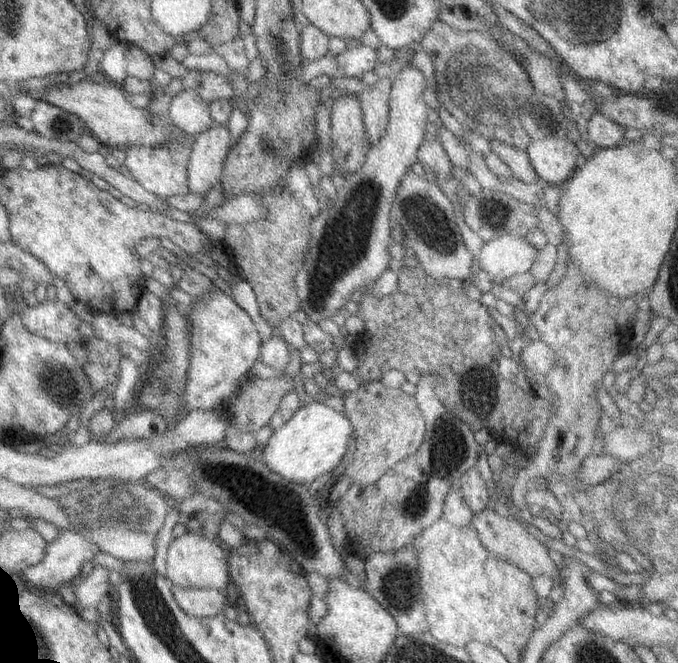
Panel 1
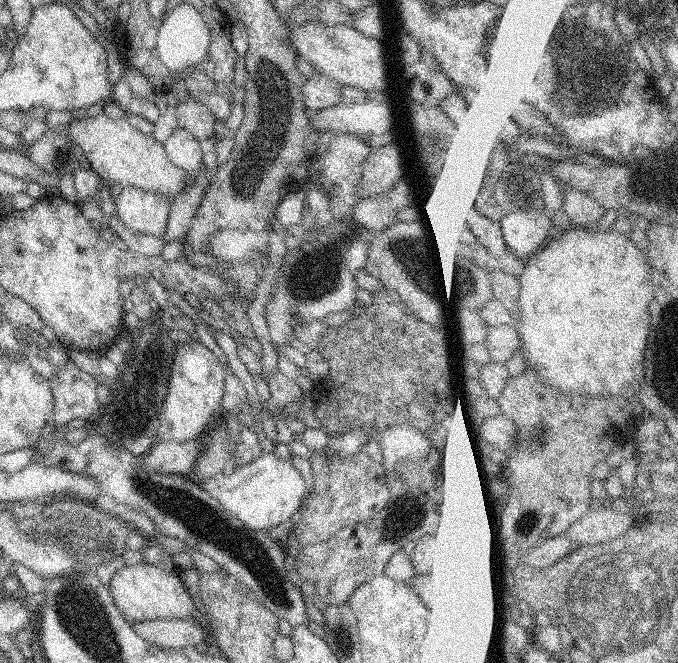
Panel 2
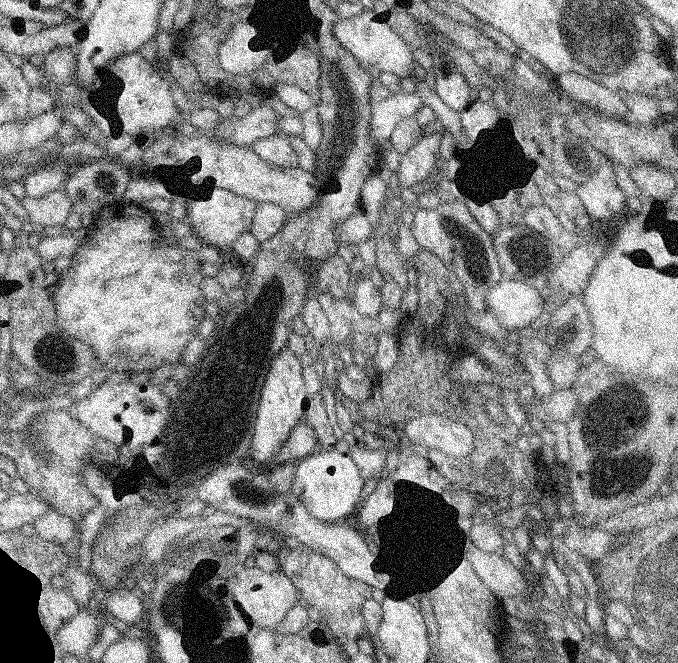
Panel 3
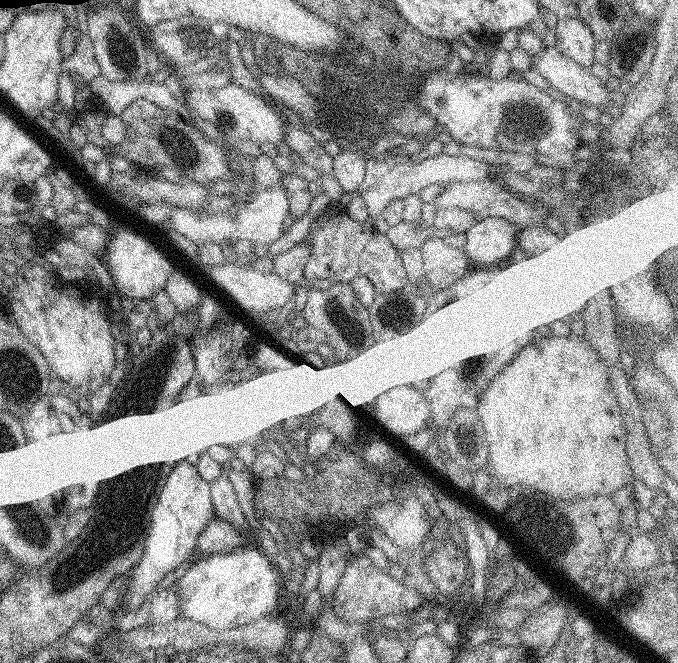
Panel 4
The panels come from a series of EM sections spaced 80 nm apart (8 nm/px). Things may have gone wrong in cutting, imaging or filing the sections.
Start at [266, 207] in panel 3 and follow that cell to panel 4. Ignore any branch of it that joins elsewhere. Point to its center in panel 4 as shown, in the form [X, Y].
[183, 286]

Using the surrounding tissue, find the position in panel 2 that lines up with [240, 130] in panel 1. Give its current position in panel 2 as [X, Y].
[224, 165]

